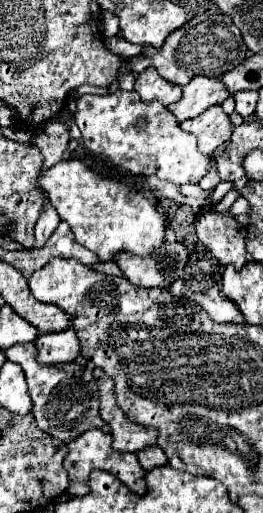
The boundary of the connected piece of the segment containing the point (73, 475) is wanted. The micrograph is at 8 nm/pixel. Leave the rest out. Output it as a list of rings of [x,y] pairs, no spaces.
[[[88,430],[84,434],[80,434],[78,438],[70,440],[68,446],[68,454],[64,458],[64,468],[68,470],[68,478],[70,478],[70,486],[68,492],[72,496],[84,496],[88,492],[88,476],[92,468],[100,468],[106,470],[110,474],[114,474],[116,478],[120,478],[132,492],[136,494],[144,494],[146,492],[146,482],[144,482],[144,468],[138,464],[136,454],[132,452],[114,452],[110,448],[112,444],[112,436],[104,430]]]

